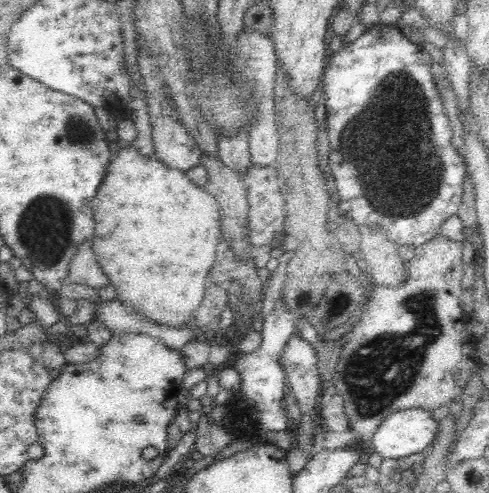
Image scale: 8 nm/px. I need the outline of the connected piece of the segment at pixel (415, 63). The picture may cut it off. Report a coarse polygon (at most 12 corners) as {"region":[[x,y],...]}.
{"region":[[396,25],[328,55],[342,217],[427,244],[462,204],[426,52]]}

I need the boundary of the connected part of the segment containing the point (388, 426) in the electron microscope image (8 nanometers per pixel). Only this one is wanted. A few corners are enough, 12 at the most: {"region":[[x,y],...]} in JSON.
{"region":[[432,411],[392,412],[372,450],[385,459],[424,450],[437,437]]}

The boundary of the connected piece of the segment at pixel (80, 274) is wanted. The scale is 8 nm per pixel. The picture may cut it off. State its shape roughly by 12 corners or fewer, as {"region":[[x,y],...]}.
{"region":[[85,241],[71,259],[66,282],[110,286]]}

